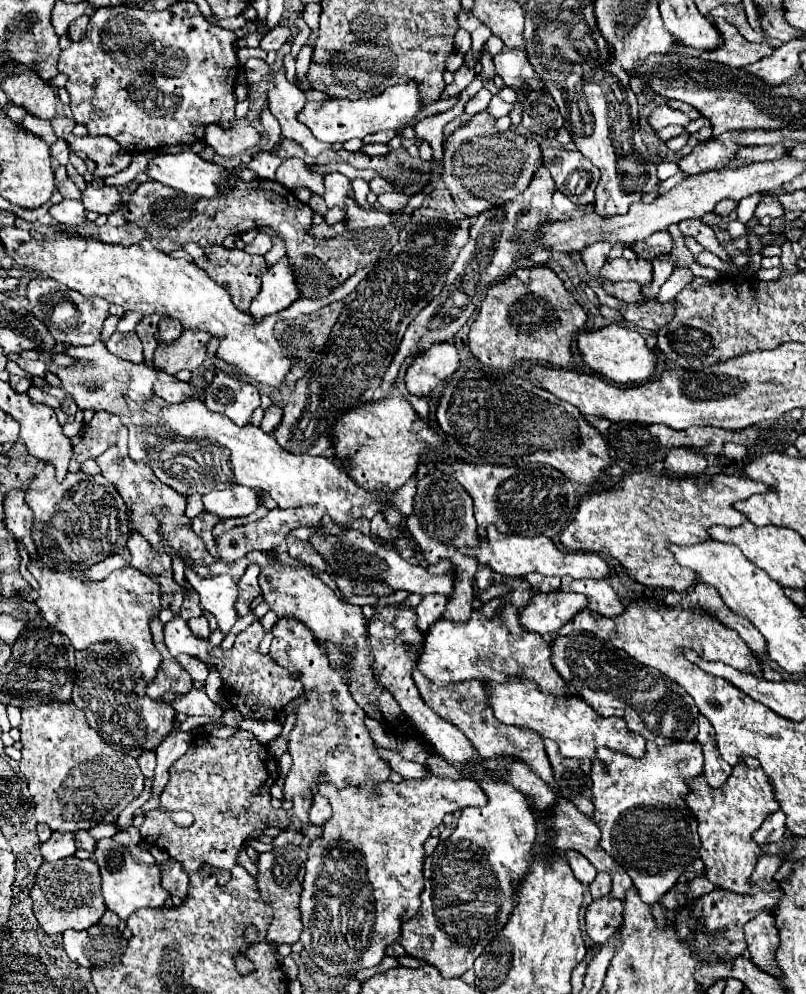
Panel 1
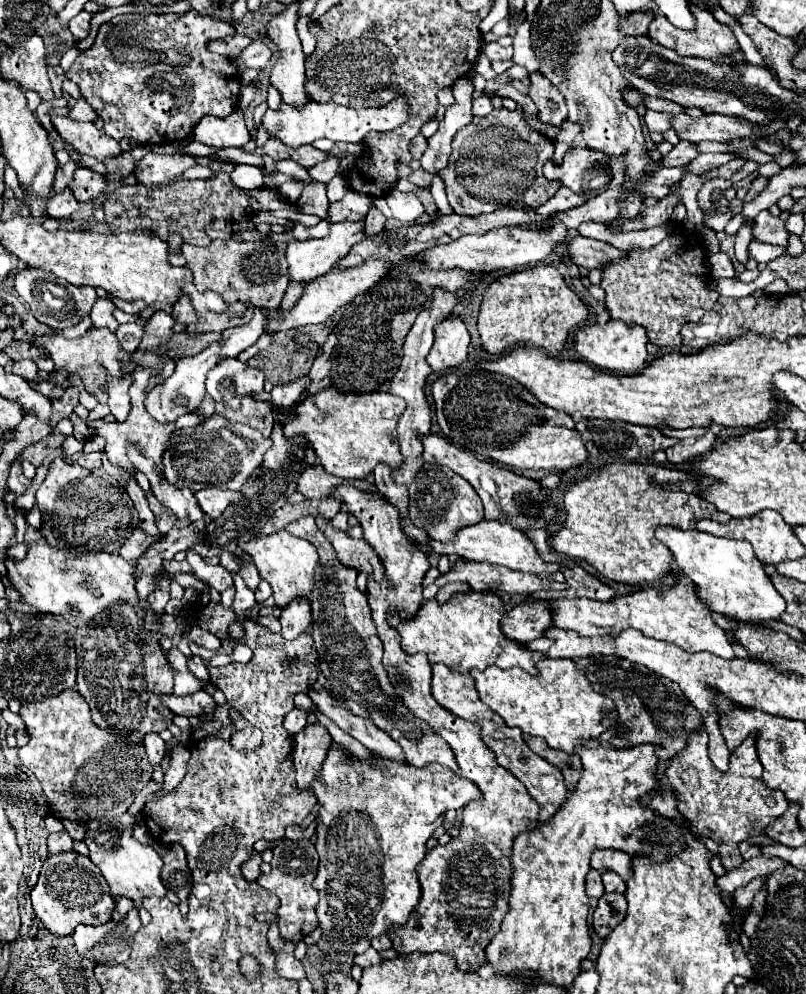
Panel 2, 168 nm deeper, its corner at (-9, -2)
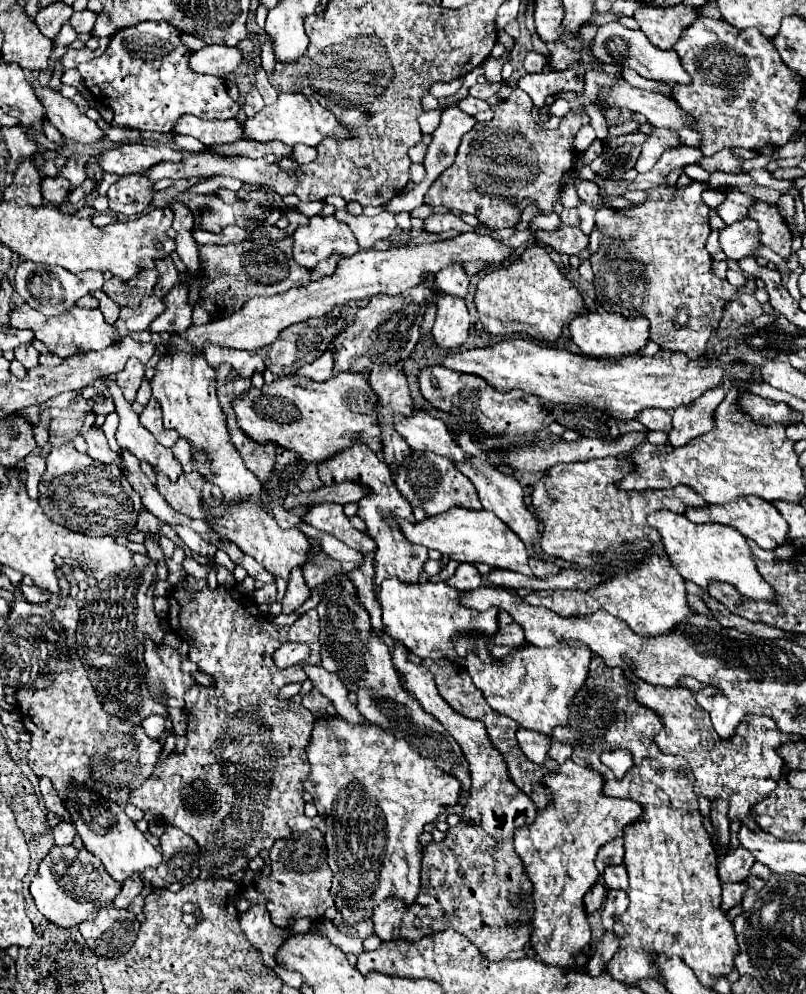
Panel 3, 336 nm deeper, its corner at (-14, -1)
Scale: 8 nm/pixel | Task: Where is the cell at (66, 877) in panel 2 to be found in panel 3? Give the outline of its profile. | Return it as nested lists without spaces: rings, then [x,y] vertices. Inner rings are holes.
[[[52,846],[48,856],[40,862],[38,874],[30,882],[30,894],[36,908],[52,924],[60,928],[72,928],[86,920],[94,920],[100,908],[106,908],[118,896],[120,886],[106,874],[106,868],[88,850],[76,850],[74,846]]]

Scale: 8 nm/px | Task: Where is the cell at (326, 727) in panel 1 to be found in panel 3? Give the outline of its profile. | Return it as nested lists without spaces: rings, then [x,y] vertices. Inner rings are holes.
[[[298,568],[298,570],[294,570],[294,574],[290,574],[288,590],[286,590],[286,596],[282,600],[282,614],[296,612],[308,598],[310,598],[310,588],[304,582],[302,568]]]

